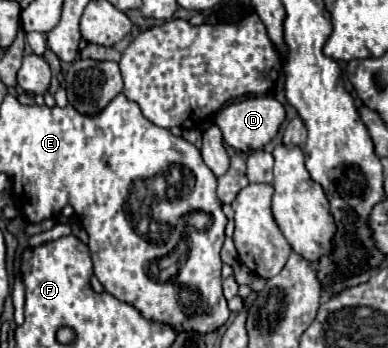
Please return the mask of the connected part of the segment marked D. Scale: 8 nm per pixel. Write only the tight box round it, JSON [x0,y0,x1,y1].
[216,96,286,154]

